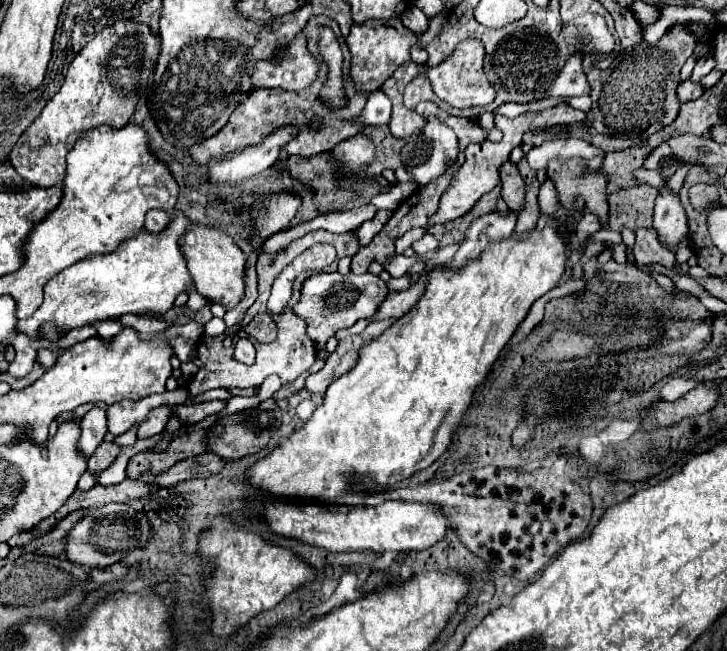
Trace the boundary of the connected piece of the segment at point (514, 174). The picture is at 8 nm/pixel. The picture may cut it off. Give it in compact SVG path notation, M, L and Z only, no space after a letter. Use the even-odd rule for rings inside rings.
M505 162L505 166L501 166L501 188L501 198L507 202L509 210L519 216L525 206L525 182L513 162Z

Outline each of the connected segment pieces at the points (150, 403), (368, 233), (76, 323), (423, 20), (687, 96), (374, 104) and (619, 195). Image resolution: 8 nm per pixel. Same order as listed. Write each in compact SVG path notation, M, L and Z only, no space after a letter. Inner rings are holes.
M179 388L175 392L153 394L153 396L143 398L143 400L125 400L125 402L111 404L107 408L109 432L115 434L115 436L125 434L133 426L143 424L153 408L159 408L159 406L165 406L165 404L169 404L169 406L171 404L183 404L187 398L189 398L189 392L183 390L183 388Z
M379 210L373 220L367 220L367 222L361 224L361 228L357 230L357 236L359 236L359 240L361 240L361 246L367 246L367 244L373 240L373 236L379 234L379 230L387 224L387 218L389 218L391 214L393 214L391 210Z
M175 212L171 222L159 234L141 230L141 234L127 238L117 250L109 254L89 256L57 274L45 286L45 302L39 310L27 318L19 320L25 334L33 334L41 322L57 322L65 330L89 326L95 320L109 320L121 314L143 314L157 312L165 314L173 308L175 298L193 286L193 278L187 268L187 260L181 252L181 236L191 226L185 212Z
M416 6L407 9L406 14L400 16L403 25L415 34L422 34L427 30L428 18Z
M689 80L681 82L681 84L679 84L679 88L677 88L677 98L679 98L679 102L695 100L695 98L699 98L701 94L703 94L701 86L699 86L699 84L691 84Z
M373 92L367 100L367 106L359 118L359 122L367 126L379 126L391 122L391 100L381 92Z
M641 184L637 188L625 188L609 194L609 228L621 232L629 228L635 232L637 228L651 228L653 220L653 206L659 196L659 190Z

